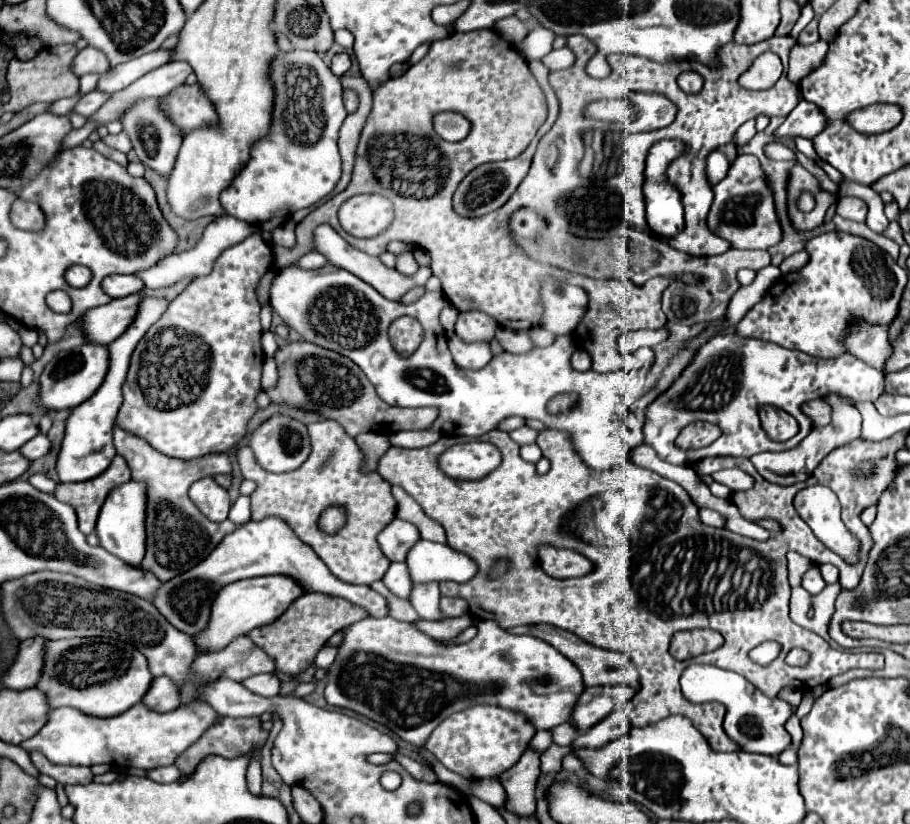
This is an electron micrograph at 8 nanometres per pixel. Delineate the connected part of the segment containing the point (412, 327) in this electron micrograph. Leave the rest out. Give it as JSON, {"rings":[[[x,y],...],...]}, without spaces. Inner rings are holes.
{"rings":[[[402,316],[391,323],[389,339],[401,357],[409,357],[420,345],[423,339],[423,328],[420,325],[409,316]]]}

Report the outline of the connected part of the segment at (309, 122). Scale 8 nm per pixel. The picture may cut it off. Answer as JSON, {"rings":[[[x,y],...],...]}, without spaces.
{"rings":[[[293,49],[289,53],[277,51],[271,61],[269,77],[275,89],[275,101],[271,111],[271,129],[267,137],[261,137],[251,145],[249,161],[243,167],[243,175],[237,175],[235,181],[221,193],[219,201],[227,215],[233,215],[241,221],[259,225],[271,217],[289,217],[299,209],[311,207],[325,199],[337,185],[341,177],[341,157],[337,151],[337,133],[343,123],[343,87],[337,75],[323,63],[315,51]]]}

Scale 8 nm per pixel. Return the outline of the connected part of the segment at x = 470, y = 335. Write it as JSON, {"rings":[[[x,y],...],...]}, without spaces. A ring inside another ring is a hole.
{"rings":[[[469,311],[459,313],[455,333],[463,343],[475,343],[475,341],[491,341],[497,331],[497,321],[493,317],[487,317],[487,313],[481,311]]]}

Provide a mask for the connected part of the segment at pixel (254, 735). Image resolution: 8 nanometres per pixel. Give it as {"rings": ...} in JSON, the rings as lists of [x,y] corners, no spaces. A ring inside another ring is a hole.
{"rings":[[[219,717],[205,733],[203,737],[193,743],[189,749],[185,749],[177,759],[175,759],[175,767],[183,773],[183,777],[189,777],[197,763],[207,757],[207,755],[221,755],[221,757],[227,757],[227,759],[233,759],[233,757],[241,757],[241,755],[249,755],[253,751],[259,751],[263,747],[263,741],[267,741],[269,733],[261,727],[261,719],[257,717],[237,717],[237,719],[231,719],[231,717]]]}

